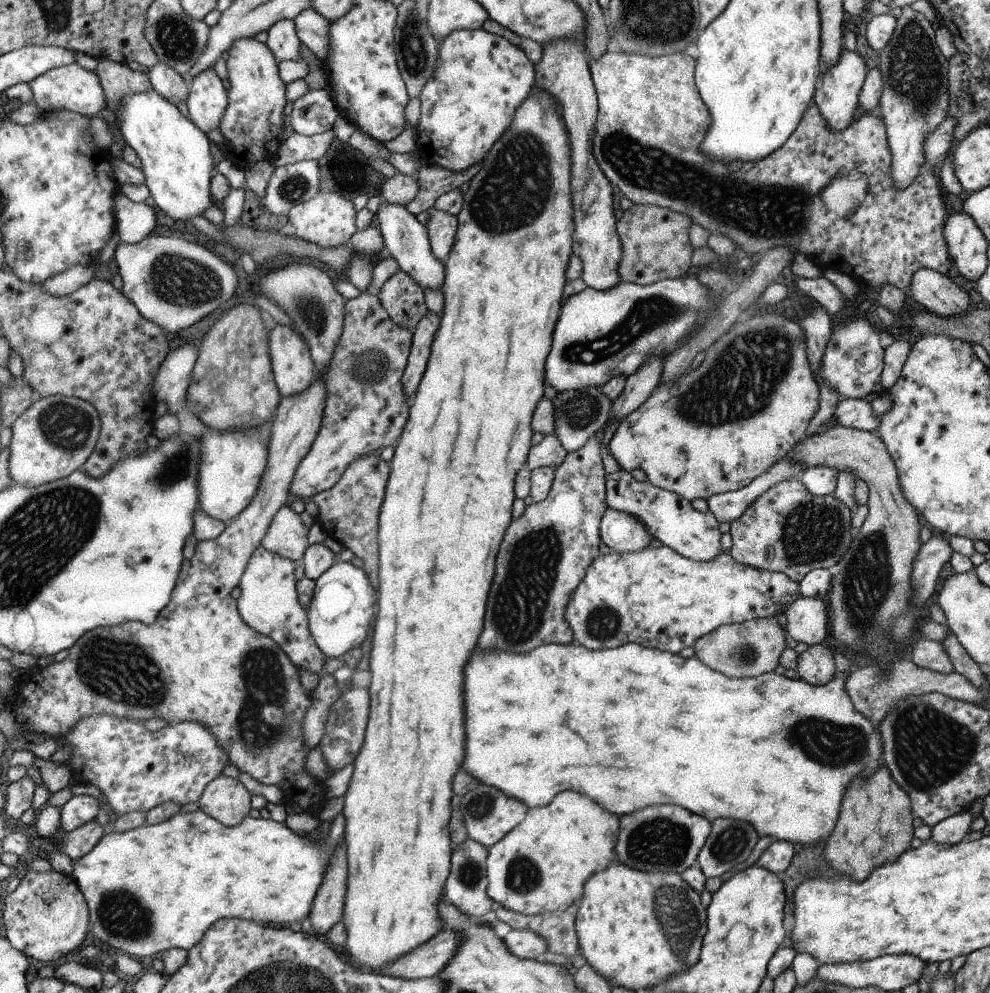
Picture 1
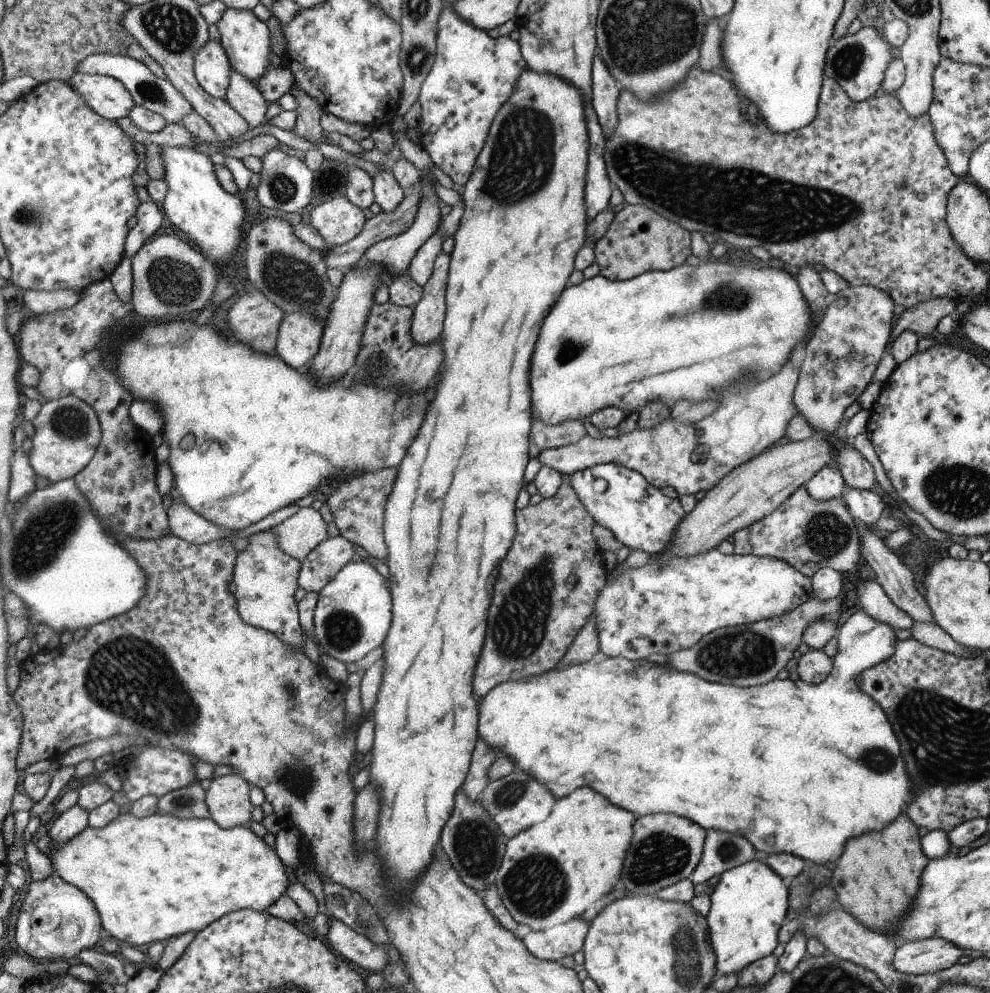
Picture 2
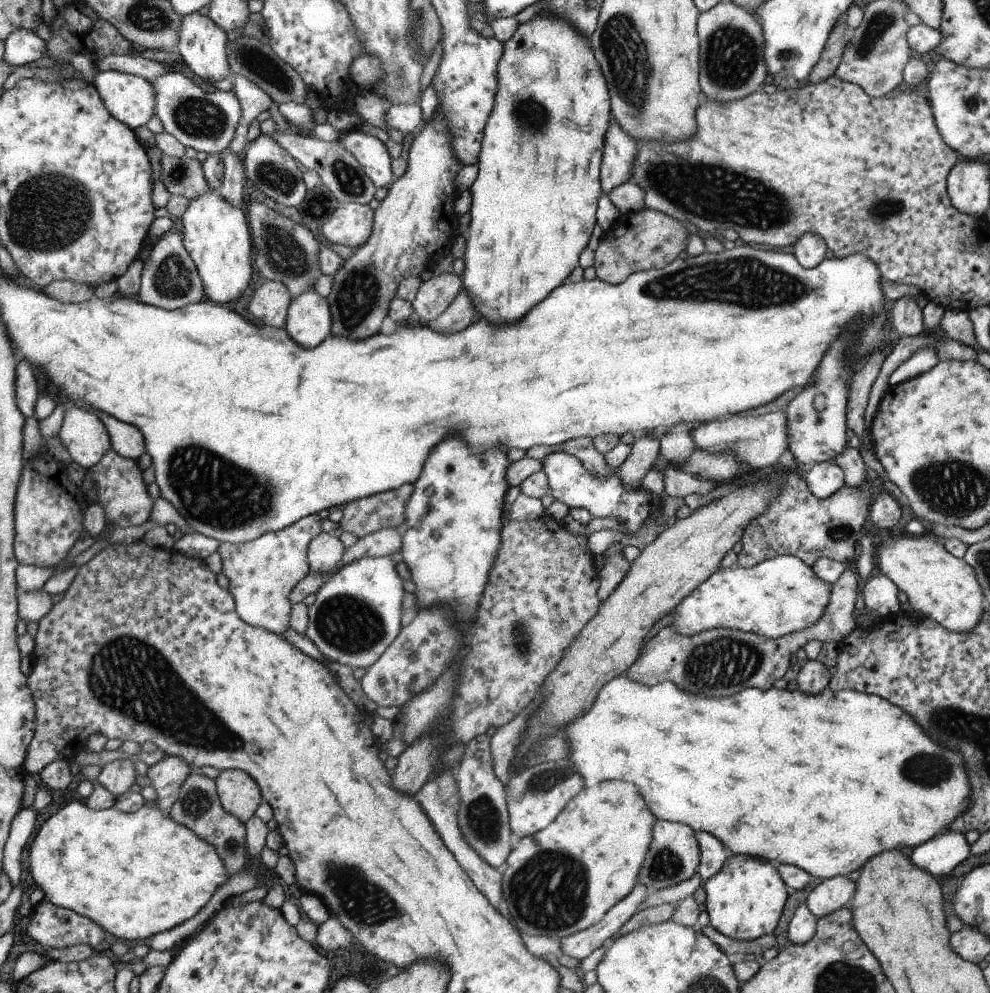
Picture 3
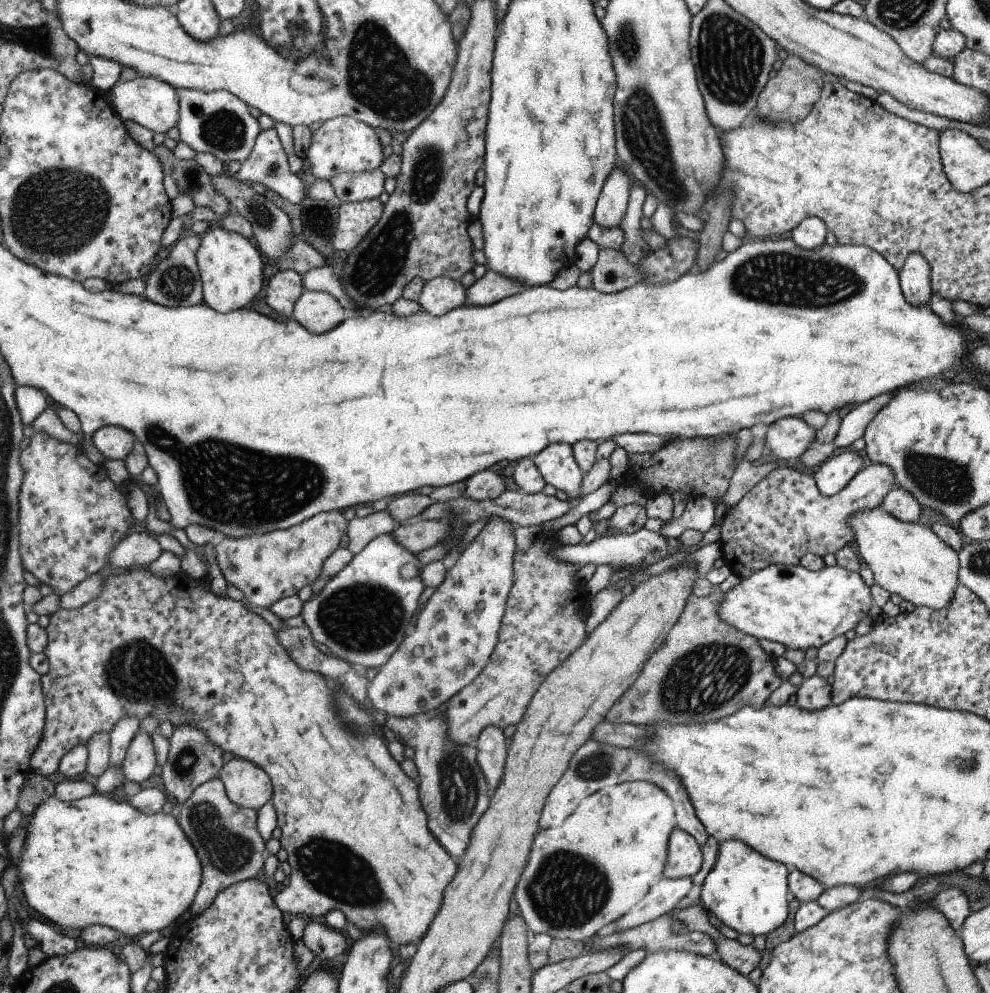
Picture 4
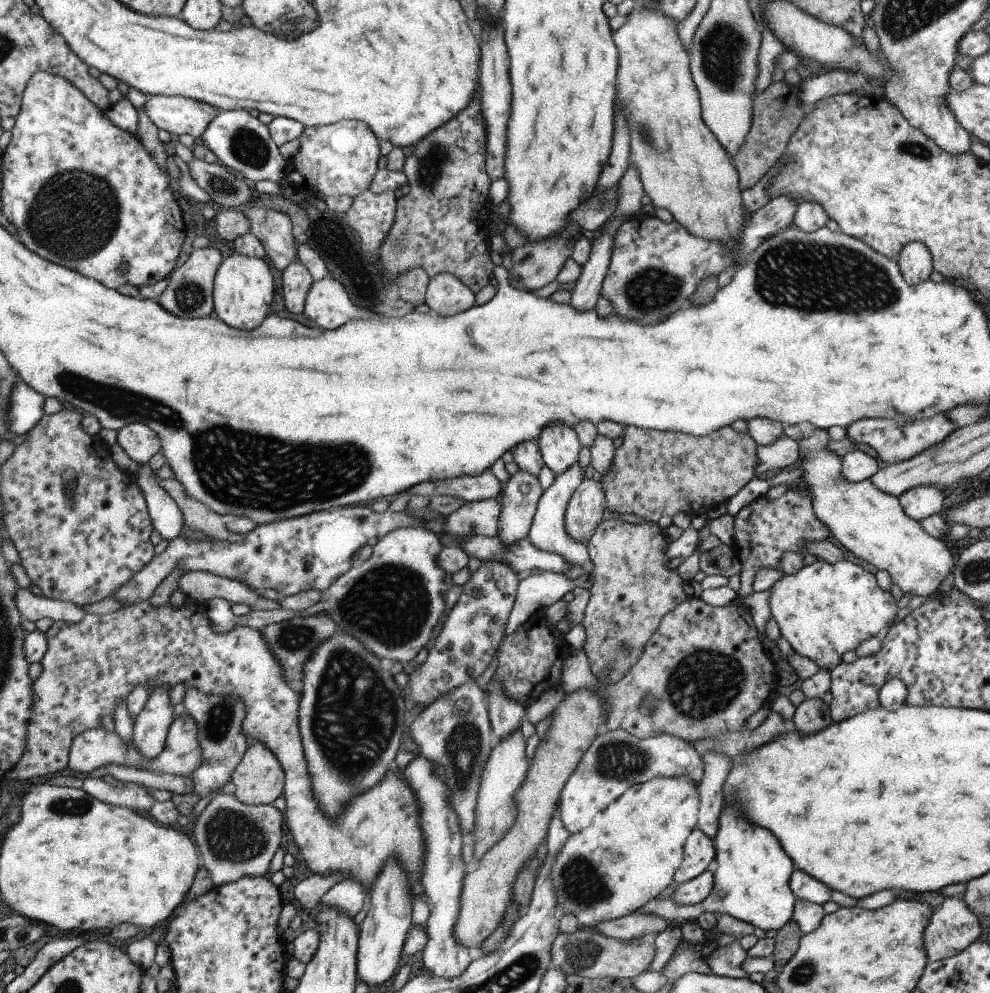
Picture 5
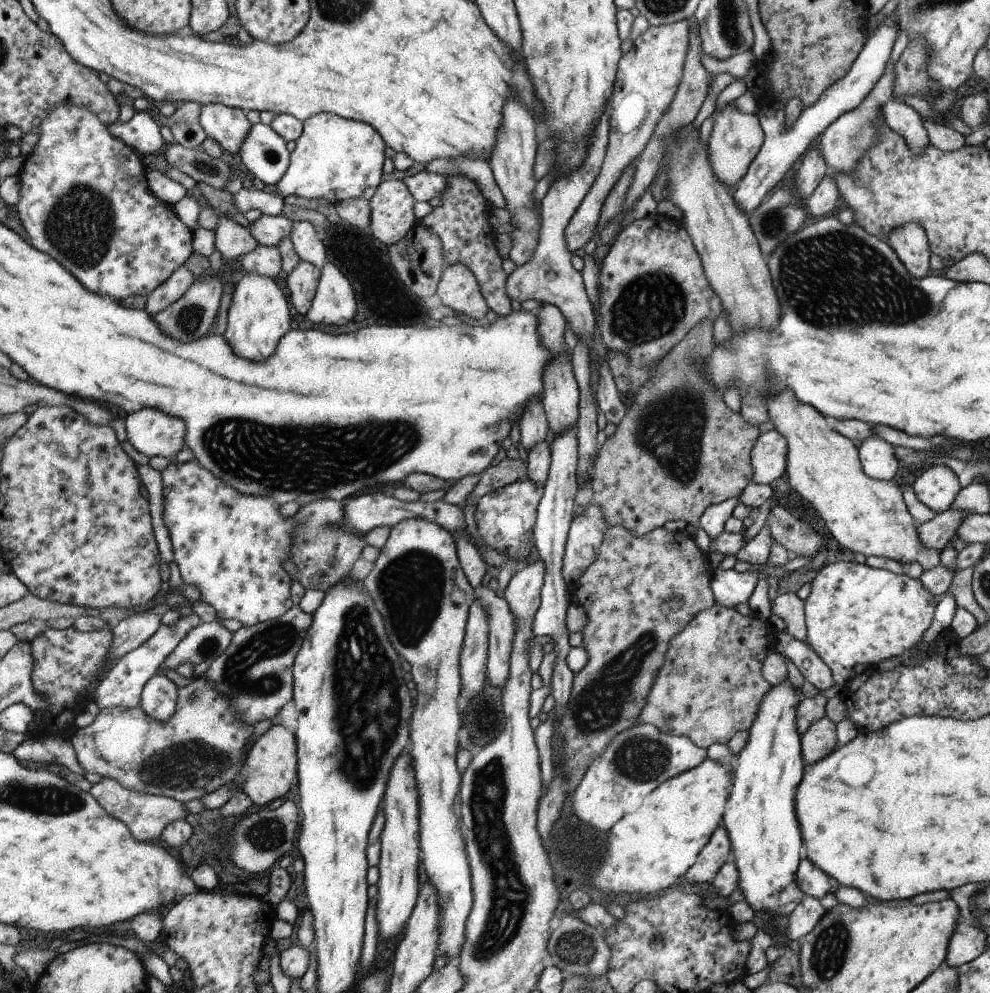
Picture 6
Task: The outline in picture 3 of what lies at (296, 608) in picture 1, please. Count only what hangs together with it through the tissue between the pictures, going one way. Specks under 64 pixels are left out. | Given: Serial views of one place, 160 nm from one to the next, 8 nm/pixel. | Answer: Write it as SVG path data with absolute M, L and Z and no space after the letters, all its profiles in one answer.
M316 513L315 515L310 515L300 519L298 522L287 526L285 529L279 531L270 531L264 533L262 536L255 538L247 543L220 543L217 552L220 554L220 558L222 560L222 571L229 580L229 591L234 594L234 598L236 599L236 604L238 605L239 615L242 617L244 621L247 621L248 624L251 624L255 627L262 627L268 629L270 632L283 634L284 630L289 626L290 622L290 602L288 602L288 596L291 596L290 590L294 588L294 586L298 586L298 584L302 583L304 577L308 575L311 570L310 565L310 544L311 540L315 539L318 535L324 533L322 529L322 524L320 524L320 520L322 518Z

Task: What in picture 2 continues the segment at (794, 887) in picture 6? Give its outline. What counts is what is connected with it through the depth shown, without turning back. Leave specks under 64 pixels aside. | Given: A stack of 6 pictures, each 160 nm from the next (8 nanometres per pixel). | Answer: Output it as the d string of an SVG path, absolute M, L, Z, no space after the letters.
M752 860L731 868L720 875L718 884L709 891L711 906L708 912L708 926L711 928L712 944L714 945L716 960L716 975L737 973L746 970L752 963L772 955L779 946L777 934L786 920L789 907L789 887L784 886L782 878L776 876L764 862Z

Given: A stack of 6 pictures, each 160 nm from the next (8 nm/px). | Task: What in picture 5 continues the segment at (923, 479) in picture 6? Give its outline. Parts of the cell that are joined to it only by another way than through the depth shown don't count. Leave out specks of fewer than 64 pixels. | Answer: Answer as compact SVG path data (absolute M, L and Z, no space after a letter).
M917 486L903 492L900 504L907 515L920 522L922 519L942 512L944 506L944 489L931 486Z

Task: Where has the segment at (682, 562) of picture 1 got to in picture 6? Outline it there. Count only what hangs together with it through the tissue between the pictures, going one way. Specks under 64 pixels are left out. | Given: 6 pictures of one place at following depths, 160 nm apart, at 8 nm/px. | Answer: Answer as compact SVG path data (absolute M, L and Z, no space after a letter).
M856 561L826 564L816 578L806 585L804 606L808 642L830 667L836 684L843 688L856 675L854 666L866 664L873 668L879 662L910 651L930 628L938 603L936 595L927 591L920 579L910 578L906 573L896 574Z

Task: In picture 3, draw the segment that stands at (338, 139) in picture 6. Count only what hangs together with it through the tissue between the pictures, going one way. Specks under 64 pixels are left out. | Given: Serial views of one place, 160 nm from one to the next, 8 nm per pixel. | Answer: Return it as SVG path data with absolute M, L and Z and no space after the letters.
M360 128L347 131L341 142L345 150L359 162L368 178L380 188L390 188L395 178L391 168L391 153L377 137L364 134Z

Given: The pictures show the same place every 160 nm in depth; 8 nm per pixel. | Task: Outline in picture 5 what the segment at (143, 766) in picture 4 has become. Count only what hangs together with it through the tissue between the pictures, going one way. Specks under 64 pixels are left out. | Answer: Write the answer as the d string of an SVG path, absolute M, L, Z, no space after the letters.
M162 685L156 687L135 718L132 742L145 759L155 759L164 750L166 735L174 722L170 690Z

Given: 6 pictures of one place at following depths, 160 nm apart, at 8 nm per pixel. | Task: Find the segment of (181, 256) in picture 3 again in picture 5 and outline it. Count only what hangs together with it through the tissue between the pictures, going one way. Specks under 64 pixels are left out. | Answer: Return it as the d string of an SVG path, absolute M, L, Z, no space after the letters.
M211 245L195 249L185 264L175 268L166 279L168 284L160 298L160 304L164 304L164 308L168 308L168 312L172 312L174 316L196 316L196 318L210 316L214 310L212 302L215 276L224 259L220 250Z

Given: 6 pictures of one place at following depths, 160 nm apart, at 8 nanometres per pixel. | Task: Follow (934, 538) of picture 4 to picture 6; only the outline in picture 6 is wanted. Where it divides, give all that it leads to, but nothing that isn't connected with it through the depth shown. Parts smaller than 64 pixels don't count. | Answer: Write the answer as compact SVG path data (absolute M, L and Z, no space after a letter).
M792 392L768 397L764 404L774 428L787 442L786 481L808 502L840 545L866 557L896 559L902 566L919 562L928 570L941 564L940 552L921 545L916 521L904 502L899 485L893 480L869 477L864 472L859 447L853 440L832 428L816 408L798 402Z

